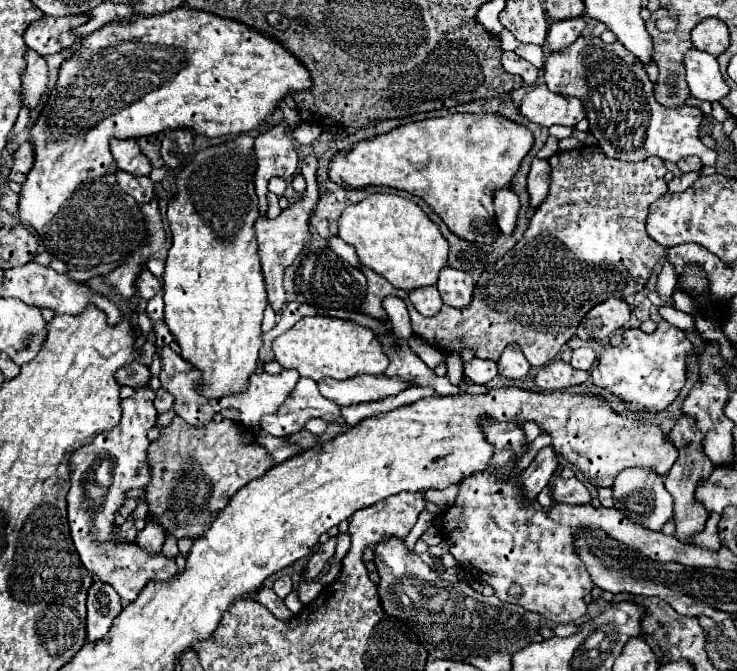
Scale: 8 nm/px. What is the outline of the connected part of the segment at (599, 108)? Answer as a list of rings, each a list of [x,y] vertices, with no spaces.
[[[599,37],[579,39],[561,53],[549,55],[543,77],[553,93],[581,99],[589,131],[597,139],[599,149],[611,159],[643,161],[647,157],[659,157],[677,163],[683,157],[697,155],[703,165],[715,165],[717,161],[717,153],[699,139],[697,129],[703,121],[703,113],[693,105],[679,109],[659,105],[643,63],[619,41],[603,43]]]

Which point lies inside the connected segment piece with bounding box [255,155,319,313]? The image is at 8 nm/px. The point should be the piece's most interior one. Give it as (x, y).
(281, 241)

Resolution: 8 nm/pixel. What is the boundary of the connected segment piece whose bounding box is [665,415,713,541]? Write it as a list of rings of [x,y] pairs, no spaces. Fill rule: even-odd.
[[[681,415],[675,423],[675,427],[671,429],[671,433],[667,435],[667,441],[673,443],[679,451],[679,459],[677,463],[671,467],[671,471],[667,473],[665,477],[665,487],[667,491],[673,495],[675,499],[675,525],[677,525],[677,531],[675,531],[675,537],[685,541],[687,537],[693,537],[695,533],[703,531],[705,527],[705,521],[707,521],[707,511],[695,501],[695,489],[697,485],[707,479],[707,475],[713,471],[713,463],[711,459],[705,455],[703,451],[703,433],[695,427],[695,419],[691,415]]]

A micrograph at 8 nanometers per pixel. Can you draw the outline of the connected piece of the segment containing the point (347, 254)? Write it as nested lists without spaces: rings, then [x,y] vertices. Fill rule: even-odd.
[[[333,237],[329,243],[327,243],[341,259],[345,259],[347,263],[351,263],[351,265],[355,265],[357,269],[361,269],[363,265],[361,265],[361,261],[359,261],[359,257],[357,257],[357,253],[355,253],[355,249],[351,247],[351,245],[347,245],[345,241],[341,241],[339,237]]]

